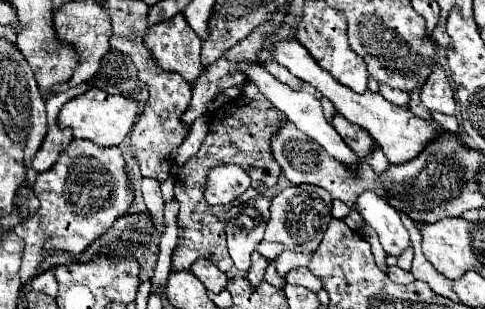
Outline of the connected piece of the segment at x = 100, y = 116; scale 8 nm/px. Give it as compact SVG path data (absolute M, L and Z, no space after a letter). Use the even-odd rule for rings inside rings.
M92 88L82 96L72 98L66 102L60 110L60 126L70 126L74 130L74 138L92 140L98 146L114 146L124 140L132 124L136 122L140 114L140 102L136 98L120 96L120 94L108 94L102 88Z

